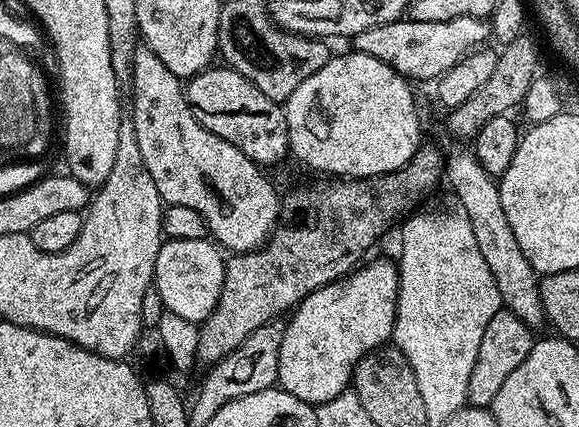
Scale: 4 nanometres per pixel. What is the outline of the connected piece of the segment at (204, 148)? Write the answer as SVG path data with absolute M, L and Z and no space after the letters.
M145 46L136 47L129 83L129 118L133 122L133 130L137 130L137 143L145 166L153 177L164 205L176 204L195 210L204 220L210 239L228 253L251 252L254 248L260 248L275 231L281 207L280 193L275 193L270 178L263 173L266 171L245 154L241 154L237 146L225 142L225 138L217 138L217 134L205 130L205 126L197 122L187 101L184 81L175 76L173 70L169 70L165 62L161 62L161 58L153 54L153 50Z

